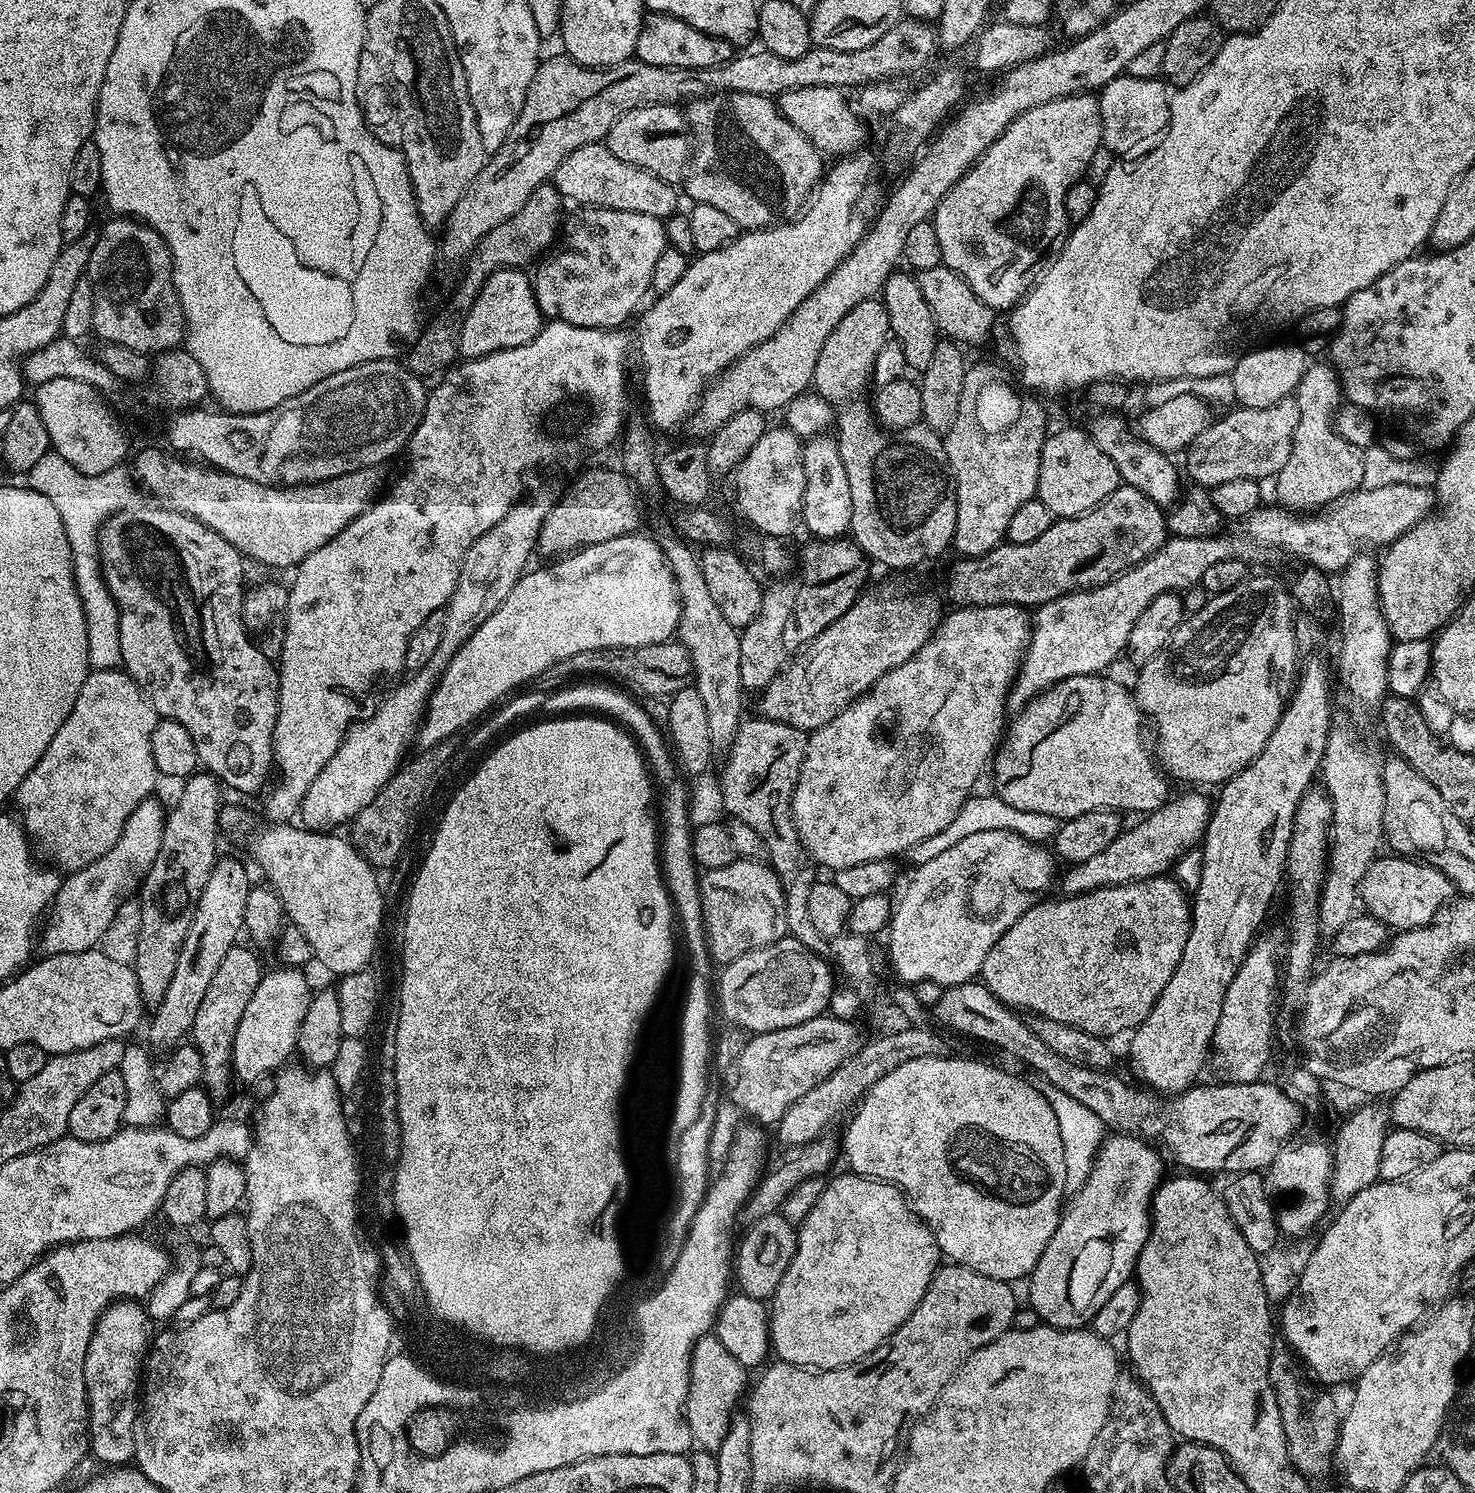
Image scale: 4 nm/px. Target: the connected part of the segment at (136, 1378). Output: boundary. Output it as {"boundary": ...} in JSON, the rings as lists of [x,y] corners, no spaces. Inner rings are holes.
{"boundary":[[[132,1298],[118,1300],[105,1308],[96,1323],[86,1352],[84,1377],[88,1391],[88,1443],[91,1455],[100,1464],[128,1466],[133,1463],[134,1430],[142,1403],[142,1373],[153,1332],[154,1324],[145,1305]]]}

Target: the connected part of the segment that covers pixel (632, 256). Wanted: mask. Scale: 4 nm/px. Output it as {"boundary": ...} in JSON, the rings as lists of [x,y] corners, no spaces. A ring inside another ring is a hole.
{"boundary":[[[587,206],[570,216],[563,221],[562,231],[554,247],[535,265],[537,268],[532,280],[532,291],[536,293],[541,317],[564,320],[567,324],[583,328],[619,329],[624,326],[620,324],[631,318],[632,311],[641,307],[640,299],[649,295],[654,265],[658,258],[662,258],[666,247],[664,221],[646,214]]]}

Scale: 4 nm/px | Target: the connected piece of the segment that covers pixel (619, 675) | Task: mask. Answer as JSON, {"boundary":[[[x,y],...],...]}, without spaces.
{"boundary":[[[676,640],[638,647],[586,650],[548,667],[538,678],[538,684],[543,691],[551,692],[577,678],[601,678],[616,683],[632,695],[636,692],[654,692],[668,698],[693,679],[692,659],[684,645]]]}

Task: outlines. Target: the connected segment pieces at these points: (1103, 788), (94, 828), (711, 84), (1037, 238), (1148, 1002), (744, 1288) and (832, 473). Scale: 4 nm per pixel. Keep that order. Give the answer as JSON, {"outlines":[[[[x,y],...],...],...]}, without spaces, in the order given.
{"outlines":[[[[1108,674],[1075,676],[1074,678],[1059,680],[1056,684],[1052,684],[1044,689],[1040,695],[1032,699],[1025,708],[1019,709],[1013,716],[1016,717],[1013,720],[1011,717],[1010,723],[1007,725],[1006,731],[1003,733],[1002,739],[994,753],[994,759],[990,764],[990,776],[992,772],[993,778],[996,779],[994,795],[1002,802],[1006,802],[1006,806],[1014,806],[1014,810],[1026,810],[1034,814],[1050,814],[1057,822],[1063,822],[1070,818],[1078,818],[1078,814],[1090,814],[1090,810],[1106,810],[1107,812],[1119,812],[1121,814],[1127,814],[1127,812],[1147,814],[1158,810],[1169,800],[1169,777],[1164,769],[1160,767],[1149,741],[1148,744],[1144,741],[1146,717],[1136,704],[1133,693],[1129,689],[1127,692],[1118,681],[1111,680]]],[[[98,668],[89,671],[86,682],[82,682],[78,702],[74,702],[74,710],[70,710],[70,715],[62,722],[62,726],[58,726],[58,734],[54,734],[50,746],[46,746],[46,754],[42,754],[42,758],[38,758],[38,766],[34,766],[34,770],[30,770],[30,774],[26,774],[26,778],[18,786],[14,797],[14,805],[16,804],[17,808],[15,811],[23,823],[24,831],[28,833],[29,841],[34,845],[35,851],[41,857],[45,856],[45,858],[43,857],[45,861],[51,862],[57,869],[71,874],[90,866],[90,862],[98,862],[98,858],[102,858],[102,854],[106,854],[118,842],[118,838],[122,834],[126,822],[134,814],[134,810],[138,810],[140,803],[155,793],[152,791],[156,788],[158,773],[152,749],[152,735],[156,729],[157,719],[154,706],[144,697],[144,691],[129,678],[127,672],[120,668]]],[[[901,18],[901,20],[899,20],[898,23],[896,23],[896,25],[893,26],[891,30],[889,30],[889,32],[887,32],[886,34],[882,34],[882,38],[878,38],[878,42],[870,42],[870,46],[865,46],[865,48],[863,48],[862,50],[830,50],[829,48],[817,48],[813,46],[813,48],[811,48],[809,52],[807,52],[806,54],[802,54],[802,58],[794,58],[793,60],[787,60],[786,58],[778,58],[778,54],[774,54],[773,52],[766,52],[763,50],[757,50],[757,52],[744,52],[741,54],[741,56],[740,53],[733,55],[732,59],[729,60],[728,63],[719,64],[716,68],[663,68],[662,66],[650,66],[646,62],[642,62],[641,60],[635,58],[627,60],[626,62],[622,62],[621,64],[616,64],[612,68],[584,68],[578,61],[570,59],[570,57],[567,56],[567,54],[559,54],[560,56],[552,56],[549,58],[549,60],[548,57],[541,59],[540,65],[538,66],[538,70],[536,71],[536,73],[534,74],[534,78],[530,82],[530,90],[526,90],[526,102],[522,106],[522,114],[518,114],[518,122],[514,122],[512,132],[506,138],[506,142],[502,142],[502,146],[499,148],[499,150],[491,153],[491,155],[489,155],[487,159],[485,159],[484,165],[482,166],[482,170],[479,172],[479,174],[476,175],[476,177],[474,178],[474,182],[470,182],[470,186],[462,194],[462,198],[458,198],[458,206],[454,206],[454,210],[449,214],[448,219],[446,221],[446,227],[443,229],[443,231],[445,230],[444,237],[442,238],[439,237],[438,240],[439,259],[441,261],[444,260],[460,260],[460,262],[467,261],[468,257],[471,256],[472,251],[475,250],[475,248],[478,246],[478,242],[481,240],[481,238],[483,238],[484,235],[486,235],[487,232],[489,232],[490,230],[494,230],[494,226],[502,226],[502,222],[506,222],[510,218],[514,218],[514,214],[518,214],[518,210],[522,210],[522,206],[526,202],[526,198],[530,198],[530,194],[534,194],[534,190],[538,190],[538,186],[540,184],[549,183],[549,181],[551,181],[553,177],[555,177],[556,171],[558,170],[558,166],[563,160],[565,160],[566,157],[568,157],[570,154],[574,154],[574,150],[578,150],[582,146],[586,146],[587,144],[601,143],[601,141],[603,141],[605,137],[607,137],[608,131],[610,130],[610,126],[614,126],[614,122],[618,122],[618,118],[622,118],[622,114],[626,114],[630,110],[634,110],[635,108],[641,108],[642,106],[646,106],[647,104],[674,104],[680,106],[683,105],[685,102],[691,102],[693,100],[703,100],[707,97],[717,95],[721,92],[745,92],[746,94],[758,94],[759,96],[771,96],[773,98],[779,98],[781,94],[784,93],[786,90],[798,90],[799,88],[805,88],[806,86],[830,86],[831,88],[839,88],[841,90],[849,90],[848,88],[852,88],[851,90],[854,90],[857,89],[859,86],[863,86],[866,84],[874,84],[877,82],[888,82],[891,81],[893,78],[900,78],[896,76],[904,76],[907,74],[907,72],[916,72],[919,70],[920,67],[923,66],[924,63],[927,62],[928,59],[931,58],[932,55],[935,54],[936,50],[938,51],[937,29],[933,27],[933,25],[929,23],[929,21],[914,20],[911,18]]],[[[1087,92],[1042,102],[1014,118],[1004,133],[976,159],[966,175],[945,194],[931,217],[938,230],[938,246],[942,246],[943,267],[957,272],[986,306],[994,310],[1015,308],[1036,283],[1050,253],[1063,248],[1070,231],[1064,205],[1066,190],[1085,179],[1090,158],[1094,158],[1094,150],[1100,147],[1100,101]]],[[[1161,874],[1150,880],[1139,880],[1133,884],[1119,884],[1109,888],[1090,890],[1081,896],[1064,896],[1059,898],[1060,900],[1050,900],[1046,904],[1043,902],[1033,904],[1022,914],[1022,918],[1018,918],[1018,922],[1014,922],[1014,926],[1010,926],[1010,930],[1006,930],[1006,934],[1002,934],[998,938],[998,942],[994,942],[994,946],[990,946],[990,954],[986,954],[986,962],[982,962],[980,967],[979,979],[1003,1004],[1024,1014],[1045,1016],[1054,1022],[1064,1022],[1066,1026],[1074,1026],[1078,1030],[1086,1030],[1090,1034],[1105,1038],[1113,1038],[1112,1036],[1118,1035],[1119,1032],[1126,1031],[1125,1033],[1127,1033],[1129,1030],[1135,1030],[1150,1014],[1150,1010],[1156,999],[1162,994],[1166,982],[1170,982],[1170,974],[1174,974],[1174,970],[1182,958],[1186,938],[1192,929],[1189,897],[1175,879],[1167,880],[1166,877],[1167,875]]],[[[780,1212],[758,1218],[747,1225],[748,1233],[734,1248],[734,1284],[741,1293],[755,1300],[771,1301],[796,1252],[797,1229]]],[[[821,434],[803,441],[802,466],[806,474],[804,491],[803,527],[809,528],[813,537],[834,540],[843,537],[852,527],[852,503],[850,482],[846,478],[846,466],[842,466],[842,454],[837,437]]]]}

